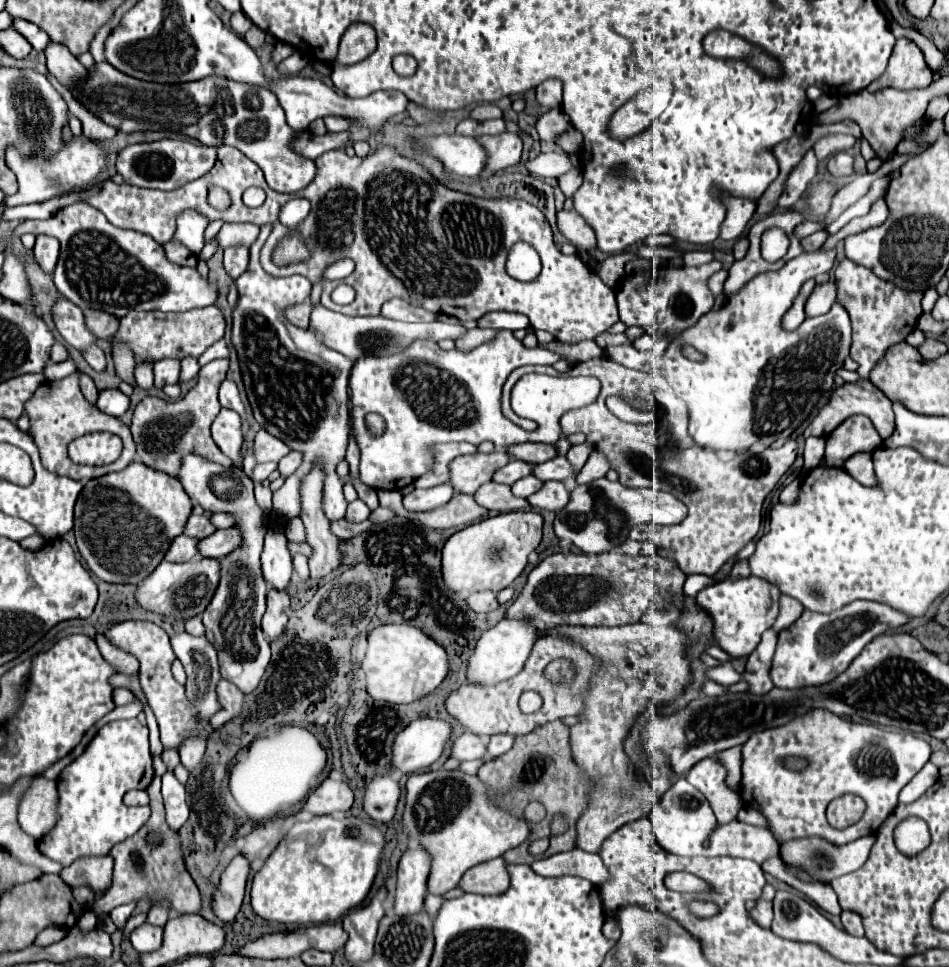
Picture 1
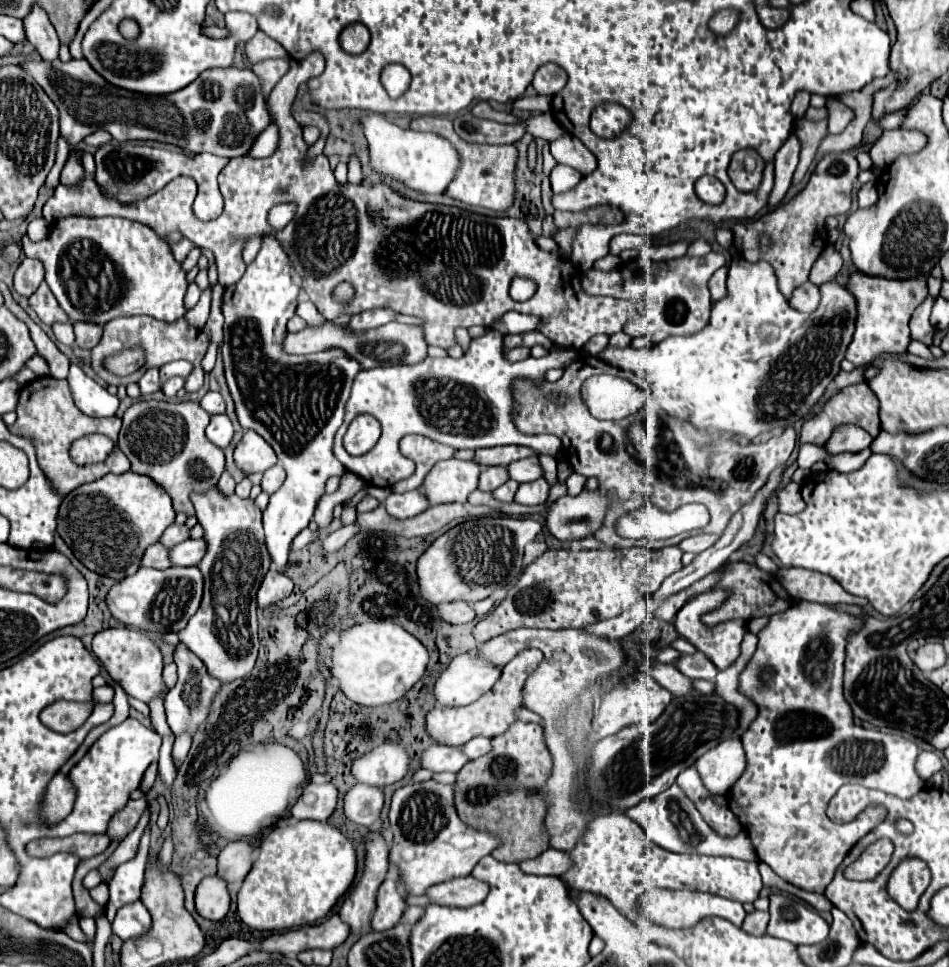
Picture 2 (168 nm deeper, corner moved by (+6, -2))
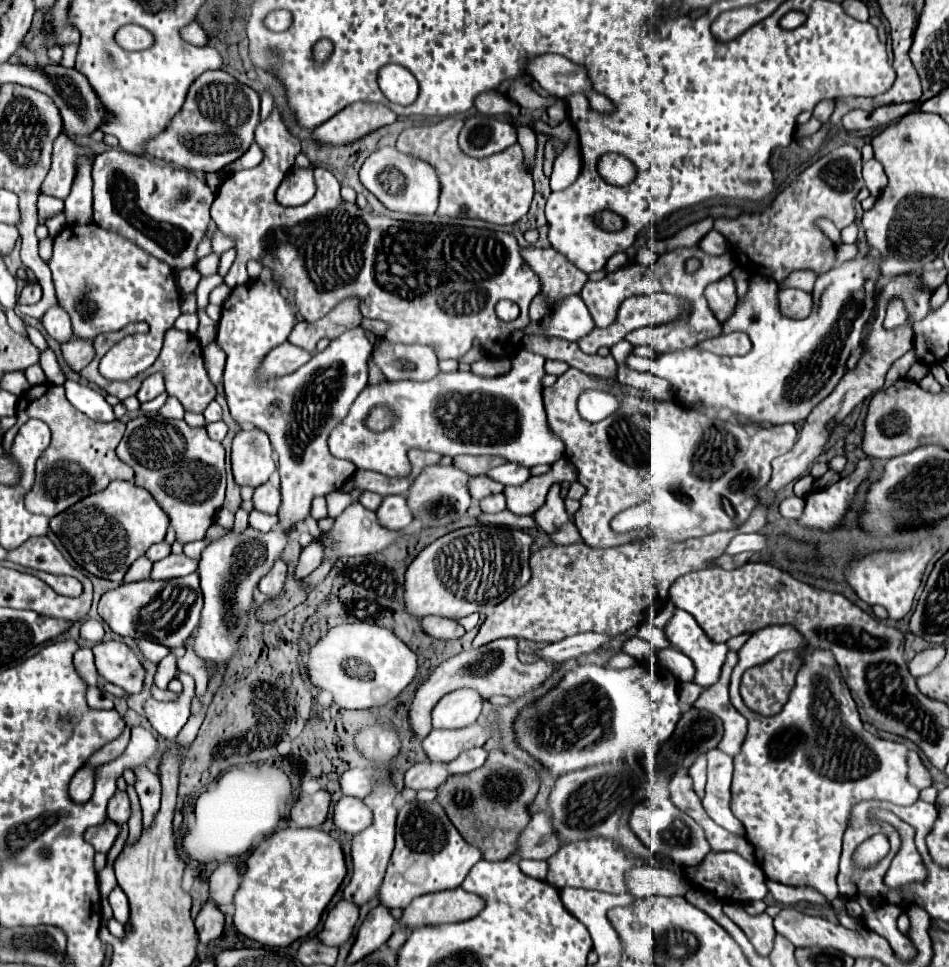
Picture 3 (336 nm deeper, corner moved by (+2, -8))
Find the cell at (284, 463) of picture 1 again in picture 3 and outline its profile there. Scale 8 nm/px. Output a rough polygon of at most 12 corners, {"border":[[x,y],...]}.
{"border":[[266,482],[254,490],[254,510],[276,514],[280,490]]}

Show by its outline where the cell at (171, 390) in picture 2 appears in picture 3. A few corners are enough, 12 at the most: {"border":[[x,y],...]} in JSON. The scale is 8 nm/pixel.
{"border":[[168,396],[158,414],[182,420],[184,408],[176,398]]}

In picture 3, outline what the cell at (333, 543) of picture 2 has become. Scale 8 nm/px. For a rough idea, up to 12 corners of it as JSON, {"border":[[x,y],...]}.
{"border":[[318,542],[306,546],[294,568],[294,578],[320,566],[324,550]]}

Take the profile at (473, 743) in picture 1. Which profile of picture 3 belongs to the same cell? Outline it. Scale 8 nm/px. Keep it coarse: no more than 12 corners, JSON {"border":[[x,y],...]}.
{"border":[[418,762],[404,786],[434,790],[448,778],[446,764]]}

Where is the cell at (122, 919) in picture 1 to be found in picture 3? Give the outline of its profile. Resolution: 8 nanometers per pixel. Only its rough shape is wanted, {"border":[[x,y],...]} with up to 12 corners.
{"border":[[136,768],[144,828],[160,808],[160,782],[148,768]]}

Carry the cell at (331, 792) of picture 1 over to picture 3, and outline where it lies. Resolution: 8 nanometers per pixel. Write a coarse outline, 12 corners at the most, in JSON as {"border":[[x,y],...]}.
{"border":[[326,790],[300,794],[290,810],[298,828],[318,828],[328,816]]}

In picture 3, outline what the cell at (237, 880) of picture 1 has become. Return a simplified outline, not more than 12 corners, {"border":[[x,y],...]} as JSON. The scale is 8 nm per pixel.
{"border":[[212,902],[196,916],[198,942],[222,934],[224,914]]}

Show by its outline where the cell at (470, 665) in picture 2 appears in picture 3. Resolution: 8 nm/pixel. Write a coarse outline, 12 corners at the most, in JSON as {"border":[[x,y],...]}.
{"border":[[462,688],[440,698],[432,726],[466,728],[476,722],[482,698]]}

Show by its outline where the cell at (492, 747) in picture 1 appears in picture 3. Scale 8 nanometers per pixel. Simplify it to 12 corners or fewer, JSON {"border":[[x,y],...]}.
{"border":[[484,748],[462,752],[448,764],[450,774],[466,774],[486,762]]}

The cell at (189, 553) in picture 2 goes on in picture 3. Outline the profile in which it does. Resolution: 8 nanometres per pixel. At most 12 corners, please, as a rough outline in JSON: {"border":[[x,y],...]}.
{"border":[[170,554],[152,566],[152,580],[186,576],[198,562]]}

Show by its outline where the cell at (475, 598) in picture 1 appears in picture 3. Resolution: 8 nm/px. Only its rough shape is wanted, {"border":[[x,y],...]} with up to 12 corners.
{"border":[[426,616],[420,626],[436,640],[456,640],[464,628],[456,620]]}

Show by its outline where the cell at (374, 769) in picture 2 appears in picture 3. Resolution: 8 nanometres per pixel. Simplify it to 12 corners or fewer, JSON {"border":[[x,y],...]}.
{"border":[[364,768],[340,776],[344,796],[364,798],[370,792],[370,774]]}

